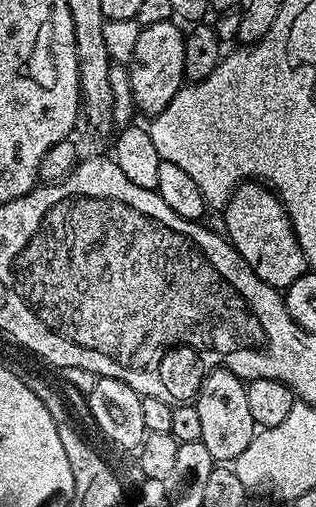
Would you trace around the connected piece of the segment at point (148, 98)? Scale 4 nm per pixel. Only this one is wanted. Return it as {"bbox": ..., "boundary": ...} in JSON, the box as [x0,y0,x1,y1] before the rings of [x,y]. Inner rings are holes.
{"bbox":[128,20,185,118],"boundary":[[[164,20],[154,24],[144,25],[135,42],[133,58],[128,65],[129,71],[129,92],[133,95],[133,100],[137,103],[137,108],[141,112],[146,112],[146,117],[152,118],[157,113],[162,112],[175,98],[175,94],[183,86],[185,80],[185,67],[183,66],[183,50],[185,49],[185,32],[177,29],[178,25],[173,20]]]}

